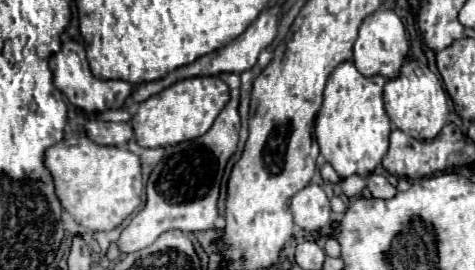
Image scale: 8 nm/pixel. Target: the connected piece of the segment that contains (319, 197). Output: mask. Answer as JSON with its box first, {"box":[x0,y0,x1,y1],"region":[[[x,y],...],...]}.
{"box":[292,184,332,232],"region":[[[318,184],[306,186],[292,198],[292,214],[294,222],[308,232],[318,232],[332,222],[330,202]]]}

